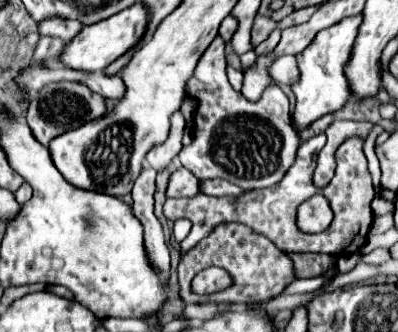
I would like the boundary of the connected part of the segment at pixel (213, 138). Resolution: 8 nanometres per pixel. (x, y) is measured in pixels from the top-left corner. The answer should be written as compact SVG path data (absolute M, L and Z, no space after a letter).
M216 36L200 56L192 78L186 84L186 94L198 102L194 114L192 144L180 150L180 162L196 178L224 178L242 190L274 186L284 178L296 160L300 144L298 132L292 128L288 98L274 84L268 86L260 100L250 102L242 92L236 92L226 78L224 40Z

